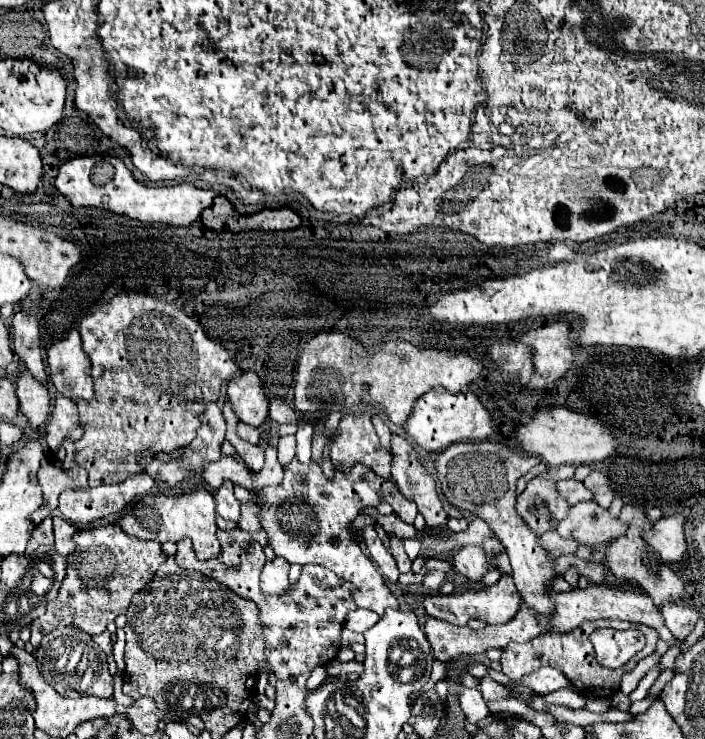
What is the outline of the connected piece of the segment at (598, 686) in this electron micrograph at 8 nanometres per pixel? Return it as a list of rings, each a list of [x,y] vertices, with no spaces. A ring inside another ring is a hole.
[[[594,621],[594,623],[584,623],[582,627],[578,627],[578,631],[570,631],[566,635],[540,635],[538,639],[532,639],[532,641],[526,641],[526,643],[510,643],[504,651],[502,651],[502,657],[500,657],[500,663],[502,663],[502,671],[504,675],[510,679],[510,681],[518,681],[520,677],[544,667],[544,665],[550,665],[554,669],[560,669],[568,681],[574,685],[574,689],[586,697],[602,697],[602,699],[610,699],[618,687],[620,687],[620,677],[622,673],[632,670],[640,659],[648,657],[654,649],[656,649],[656,643],[658,643],[658,633],[650,627],[642,627],[642,625],[636,625],[636,623],[628,623],[628,621]],[[602,627],[610,627],[610,629],[638,629],[644,633],[646,637],[646,647],[644,651],[640,651],[638,655],[635,655],[624,667],[618,670],[606,669],[602,665],[598,665],[596,661],[596,653],[594,653],[594,647],[590,643],[590,633],[596,631],[596,629],[602,629]]]

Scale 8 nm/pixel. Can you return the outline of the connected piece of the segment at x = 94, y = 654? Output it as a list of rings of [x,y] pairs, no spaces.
[[[58,627],[46,635],[42,639],[42,647],[36,651],[36,661],[44,679],[66,697],[112,697],[114,681],[108,673],[106,653],[94,643],[90,635],[82,635],[82,631],[74,627]]]

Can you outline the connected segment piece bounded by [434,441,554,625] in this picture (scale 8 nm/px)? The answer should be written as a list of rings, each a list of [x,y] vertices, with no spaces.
[[[490,441],[458,443],[442,451],[436,457],[434,465],[438,471],[444,497],[454,507],[484,519],[488,527],[494,531],[494,535],[498,535],[498,539],[508,551],[508,557],[512,559],[512,577],[514,583],[518,583],[522,601],[535,611],[539,622],[546,625],[554,613],[553,600],[546,594],[548,592],[546,581],[554,577],[550,575],[552,557],[538,545],[538,537],[526,527],[526,523],[522,523],[522,519],[518,519],[518,513],[514,509],[516,481],[522,475],[526,475],[534,465],[538,465],[540,459],[516,453],[518,451],[512,451],[502,443],[490,443]]]

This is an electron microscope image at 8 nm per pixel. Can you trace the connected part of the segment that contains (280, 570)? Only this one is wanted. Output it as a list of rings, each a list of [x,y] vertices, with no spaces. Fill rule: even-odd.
[[[276,557],[268,561],[260,575],[260,589],[266,595],[284,595],[288,591],[288,569],[290,563],[286,559]]]

